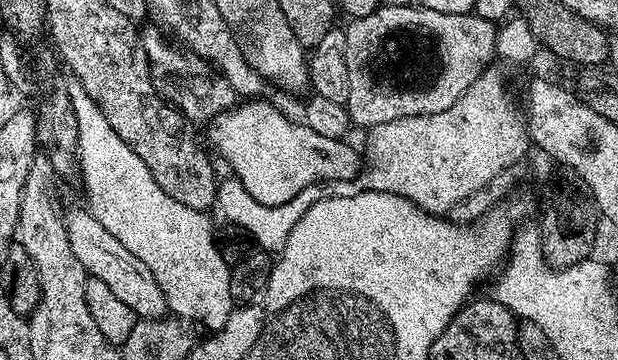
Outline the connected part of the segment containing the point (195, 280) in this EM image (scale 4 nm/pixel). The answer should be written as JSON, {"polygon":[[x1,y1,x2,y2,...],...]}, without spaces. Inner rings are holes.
{"polygon":[[76,86,71,89,74,113,77,115,78,138,78,176,84,179,84,192,88,195,86,207,134,258,142,258,146,266,150,266,150,274,162,286,164,297,168,303,168,312,181,321,193,320,196,324,208,328,209,333,216,332,230,318,234,311,234,301,230,294,230,266,221,254,218,254,218,236,212,233,212,220,207,211,199,208,191,208,181,200,171,196,150,174,146,162,110,130,110,122,100,113,100,108,84,92,84,89]]}

